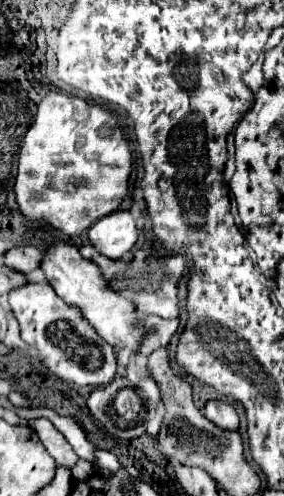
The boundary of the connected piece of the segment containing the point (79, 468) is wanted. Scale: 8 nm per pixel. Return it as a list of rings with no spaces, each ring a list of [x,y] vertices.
[[[79,459],[77,464],[73,467],[73,470],[71,470],[71,474],[74,478],[86,480],[89,476],[94,474],[94,471],[91,463],[86,460]]]

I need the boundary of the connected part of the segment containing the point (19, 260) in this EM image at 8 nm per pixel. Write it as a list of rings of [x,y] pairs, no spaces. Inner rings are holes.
[[[13,246],[3,256],[3,264],[7,268],[19,270],[21,274],[29,274],[35,268],[39,268],[41,262],[41,250],[37,246]]]

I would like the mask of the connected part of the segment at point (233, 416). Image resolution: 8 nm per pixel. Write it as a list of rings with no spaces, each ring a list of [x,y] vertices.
[[[221,400],[207,402],[205,416],[213,424],[217,424],[221,430],[237,430],[239,428],[239,416],[229,402],[221,402]]]

